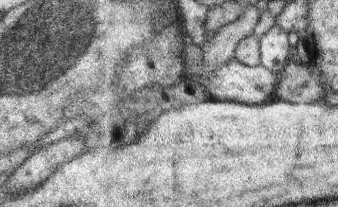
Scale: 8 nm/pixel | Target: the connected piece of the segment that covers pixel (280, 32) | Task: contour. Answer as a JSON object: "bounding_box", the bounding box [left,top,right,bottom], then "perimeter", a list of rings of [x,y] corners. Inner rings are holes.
{"bounding_box":[262,24,293,73],"perimeter":[[[275,24],[262,36],[263,65],[277,73],[283,73],[291,64],[289,58],[293,55],[293,45],[289,33],[285,27]]]}

